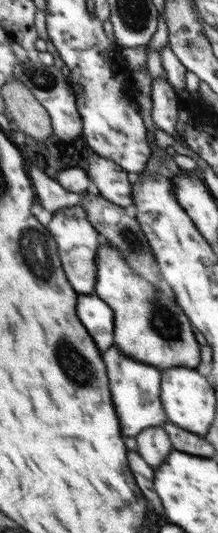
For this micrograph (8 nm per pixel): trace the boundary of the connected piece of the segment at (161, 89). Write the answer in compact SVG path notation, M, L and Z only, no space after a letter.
M163 77L151 78L151 100L150 117L157 129L165 132L173 139L177 139L175 123L178 109L181 104L180 98L175 94L173 87Z

